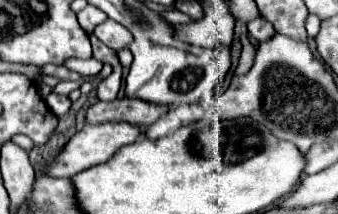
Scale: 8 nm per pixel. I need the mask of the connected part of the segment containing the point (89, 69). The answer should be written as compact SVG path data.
M68 58L68 60L64 62L64 66L70 68L70 70L80 72L82 76L96 76L96 74L102 70L102 62L98 62L98 60L94 60L94 58L90 58L90 60Z

